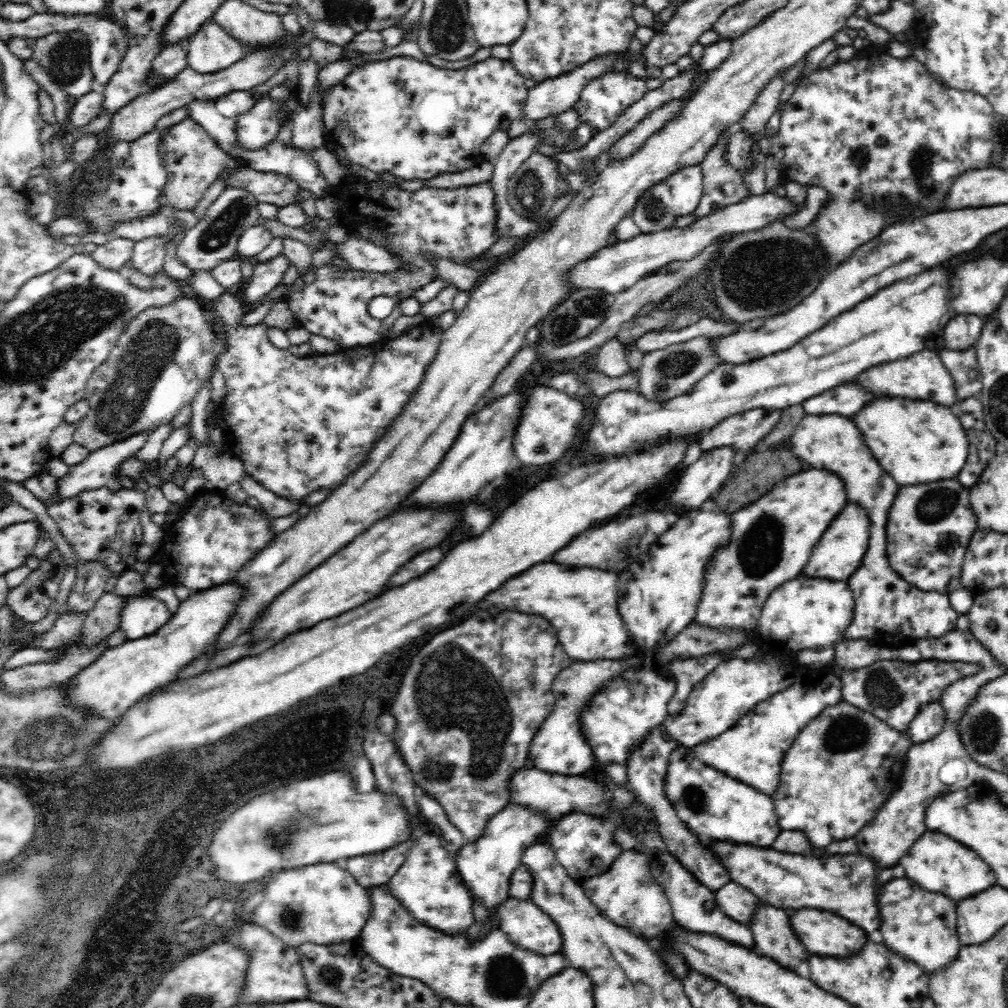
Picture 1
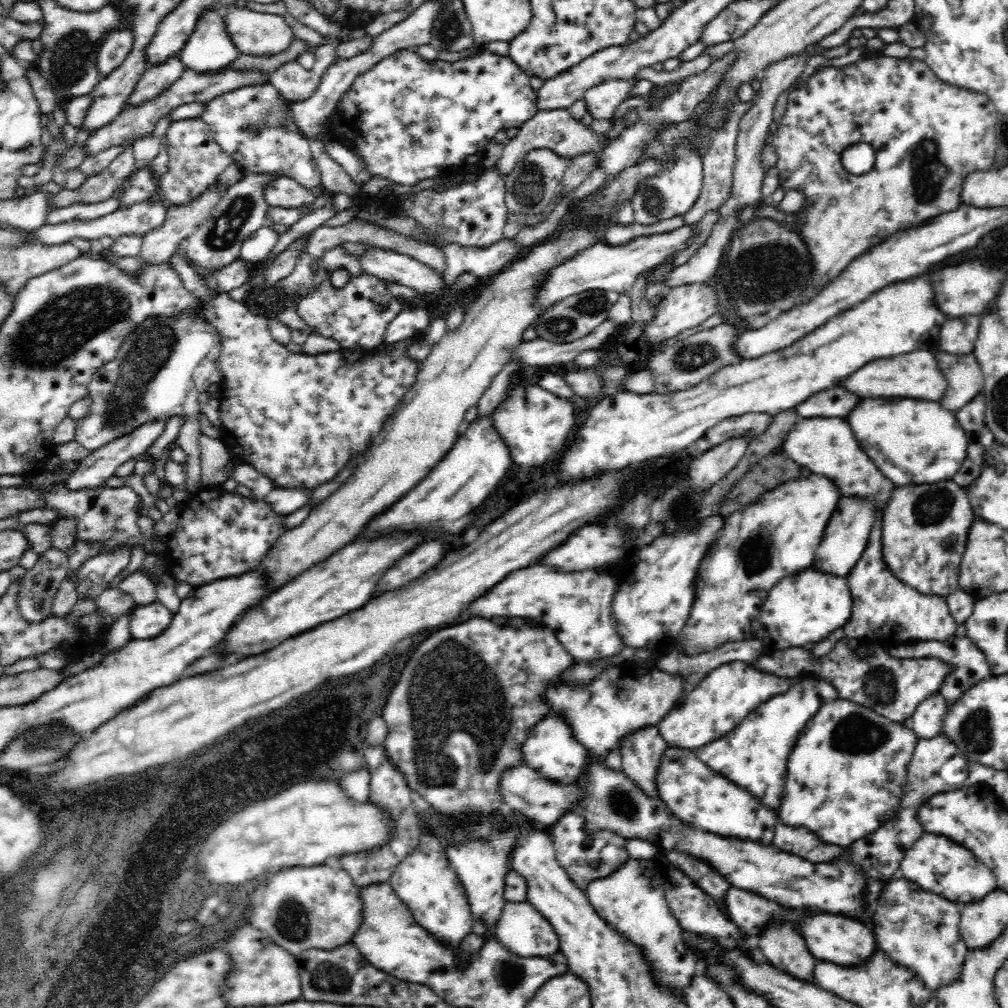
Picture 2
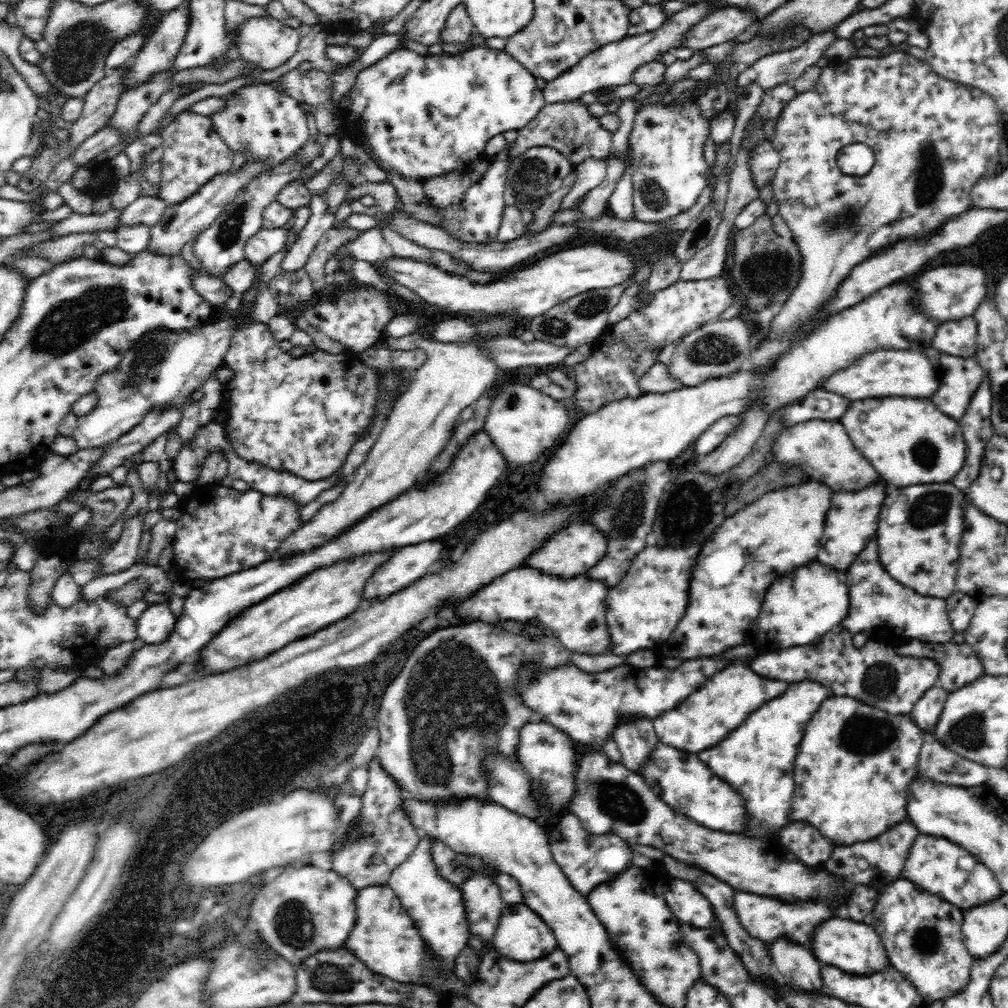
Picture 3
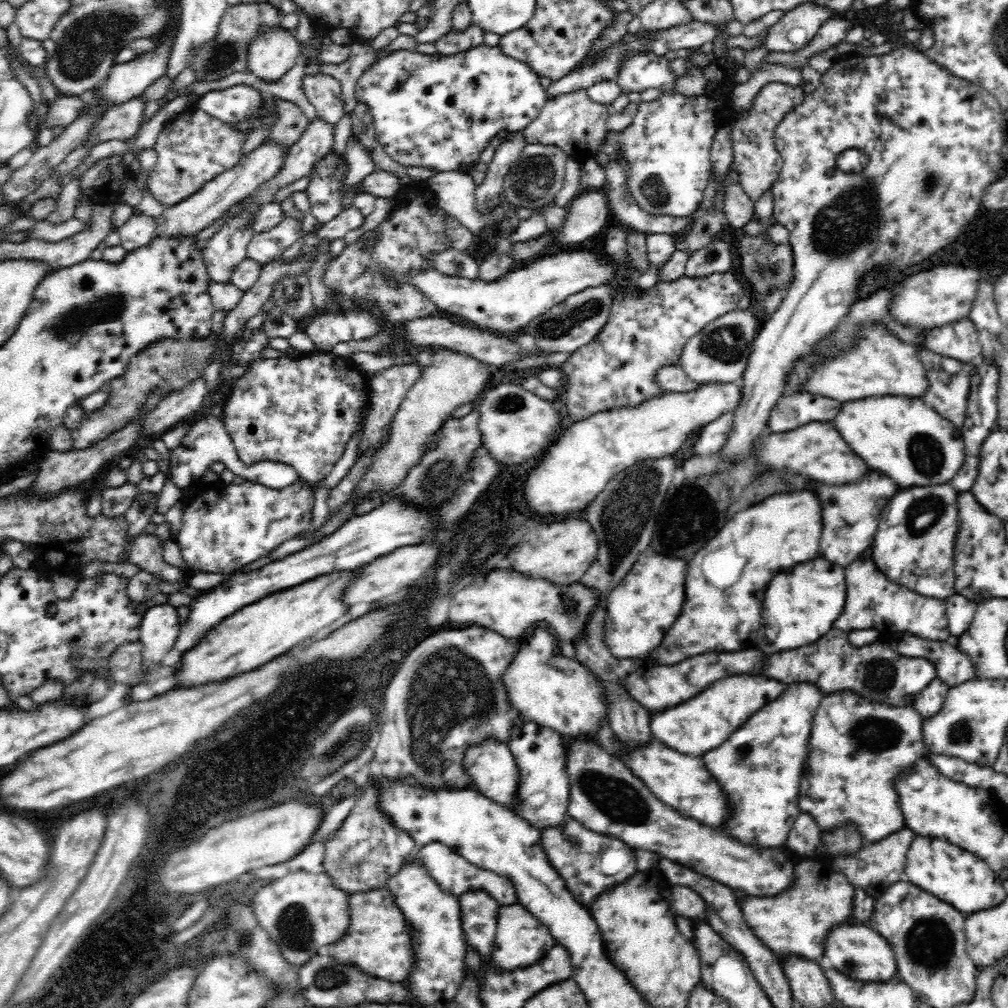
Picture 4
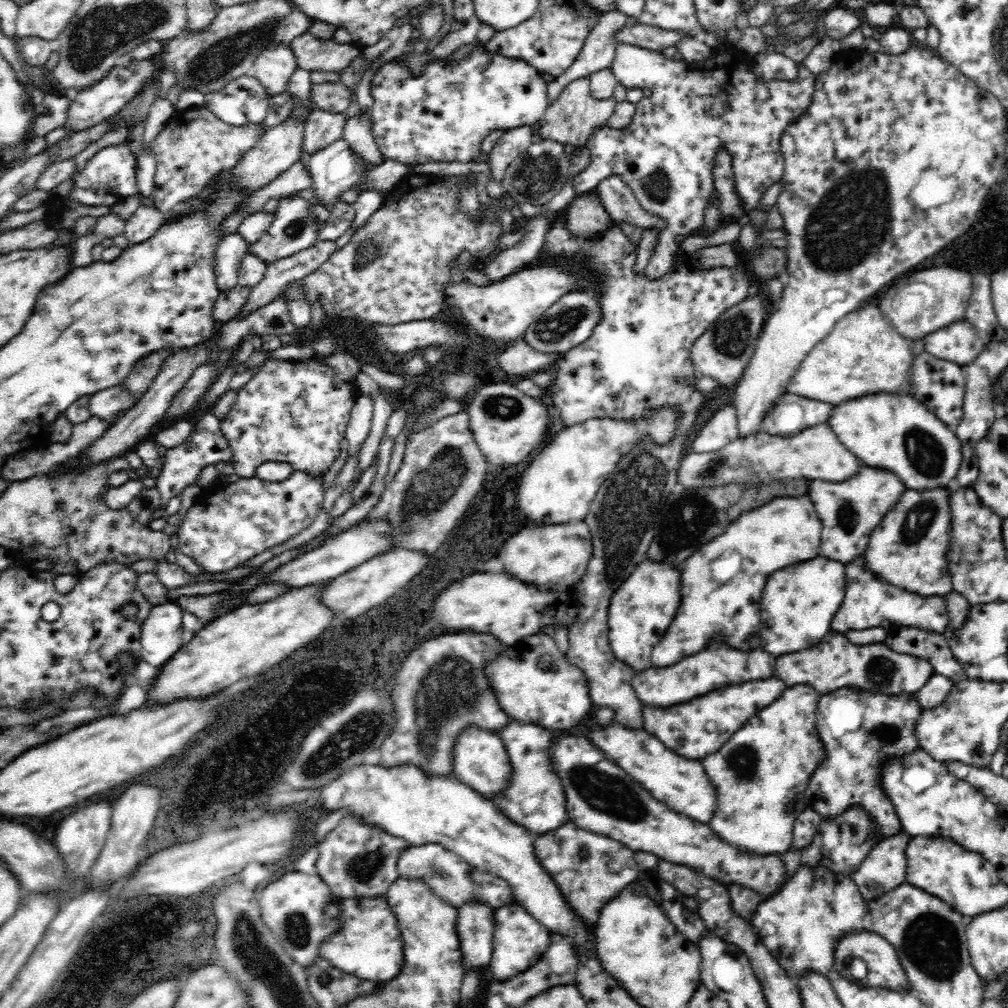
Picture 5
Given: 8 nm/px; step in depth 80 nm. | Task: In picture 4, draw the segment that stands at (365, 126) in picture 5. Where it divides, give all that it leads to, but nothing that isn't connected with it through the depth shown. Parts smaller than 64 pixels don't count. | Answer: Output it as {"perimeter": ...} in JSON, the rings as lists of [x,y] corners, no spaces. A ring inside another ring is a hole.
{"perimeter":[[[353,133],[346,141],[345,161],[348,165],[346,174],[346,184],[343,186],[343,190],[352,188],[354,184],[361,182],[368,174],[378,170],[376,163],[371,160],[368,149],[364,147],[364,144]]]}

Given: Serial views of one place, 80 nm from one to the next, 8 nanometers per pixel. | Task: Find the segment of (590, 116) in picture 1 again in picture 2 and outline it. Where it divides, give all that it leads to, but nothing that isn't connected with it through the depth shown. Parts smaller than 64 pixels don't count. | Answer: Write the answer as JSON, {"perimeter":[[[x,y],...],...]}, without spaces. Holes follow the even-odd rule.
{"perimeter":[[[638,78],[624,80],[609,80],[589,88],[583,99],[587,104],[587,111],[596,118],[614,118],[614,108],[624,100],[630,98],[630,88]]]}

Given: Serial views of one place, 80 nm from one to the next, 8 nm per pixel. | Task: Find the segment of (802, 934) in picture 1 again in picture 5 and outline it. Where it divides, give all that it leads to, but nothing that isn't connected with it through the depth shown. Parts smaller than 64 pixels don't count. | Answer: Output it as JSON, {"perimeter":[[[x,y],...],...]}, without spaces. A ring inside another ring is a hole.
{"perimeter":[[[854,932],[846,938],[840,939],[835,952],[834,969],[848,980],[854,980],[850,975],[849,966],[854,958],[862,958],[866,962],[867,975],[862,980],[856,980],[860,985],[867,987],[882,987],[892,990],[893,992],[911,992],[913,988],[910,981],[907,979],[906,971],[901,965],[901,960],[898,958],[896,949],[884,938],[876,933]]]}

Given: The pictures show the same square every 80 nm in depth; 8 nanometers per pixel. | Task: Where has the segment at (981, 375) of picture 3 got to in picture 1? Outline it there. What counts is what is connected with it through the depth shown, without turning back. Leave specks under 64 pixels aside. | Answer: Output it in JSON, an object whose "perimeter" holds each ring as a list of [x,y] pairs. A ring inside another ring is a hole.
{"perimeter":[[[946,348],[939,352],[940,360],[948,369],[957,390],[958,403],[978,396],[982,391],[983,382],[979,375],[979,364],[976,349],[954,351]]]}

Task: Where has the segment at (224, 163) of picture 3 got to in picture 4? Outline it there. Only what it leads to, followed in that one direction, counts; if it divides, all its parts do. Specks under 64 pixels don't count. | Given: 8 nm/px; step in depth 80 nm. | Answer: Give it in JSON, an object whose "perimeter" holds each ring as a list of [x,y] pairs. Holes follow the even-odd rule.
{"perimeter":[[[195,107],[178,113],[165,124],[156,138],[156,144],[152,146],[157,154],[148,177],[153,197],[171,207],[192,196],[242,158],[249,133]]]}

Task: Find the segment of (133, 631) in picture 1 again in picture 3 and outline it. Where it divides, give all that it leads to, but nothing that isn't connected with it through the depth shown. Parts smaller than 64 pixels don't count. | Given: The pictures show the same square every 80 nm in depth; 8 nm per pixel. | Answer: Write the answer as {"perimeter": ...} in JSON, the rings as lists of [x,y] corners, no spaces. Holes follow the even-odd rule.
{"perimeter":[[[168,605],[150,606],[137,618],[137,638],[146,645],[163,643],[176,628],[177,617]]]}

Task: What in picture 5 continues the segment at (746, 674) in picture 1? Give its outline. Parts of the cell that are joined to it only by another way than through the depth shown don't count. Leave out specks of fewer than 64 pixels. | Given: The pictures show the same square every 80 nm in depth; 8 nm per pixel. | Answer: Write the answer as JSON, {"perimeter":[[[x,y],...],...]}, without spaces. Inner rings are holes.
{"perimeter":[[[778,678],[753,680],[712,690],[685,703],[660,707],[643,704],[642,726],[661,740],[666,748],[690,760],[701,760],[714,754],[749,718],[778,700],[788,686]]]}

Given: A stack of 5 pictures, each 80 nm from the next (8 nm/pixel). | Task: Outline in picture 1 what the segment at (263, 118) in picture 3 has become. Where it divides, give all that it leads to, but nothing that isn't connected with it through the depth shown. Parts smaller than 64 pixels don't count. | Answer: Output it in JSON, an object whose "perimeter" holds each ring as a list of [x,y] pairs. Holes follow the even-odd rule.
{"perimeter":[[[249,90],[232,91],[214,100],[194,101],[187,104],[189,116],[201,124],[206,132],[218,140],[218,146],[230,153],[238,164],[247,165],[258,172],[275,172],[288,176],[302,189],[310,191],[310,196],[318,198],[334,196],[342,203],[338,215],[343,226],[370,226],[384,234],[393,234],[387,250],[395,258],[403,259],[403,264],[390,273],[344,271],[336,267],[320,267],[314,272],[314,284],[304,286],[288,298],[288,304],[301,328],[311,334],[335,340],[340,347],[369,346],[382,342],[382,334],[394,324],[394,318],[372,318],[368,303],[377,296],[389,296],[401,301],[412,297],[412,292],[436,279],[436,263],[441,259],[454,260],[459,265],[470,258],[483,254],[498,242],[496,195],[492,180],[476,185],[457,188],[436,189],[422,187],[410,192],[397,187],[376,185],[361,178],[348,178],[344,184],[330,185],[314,162],[310,150],[298,148],[290,143],[282,143],[274,138],[268,146],[260,150],[244,150],[236,138],[238,117],[248,112],[255,101],[260,101],[268,91],[257,95]]]}

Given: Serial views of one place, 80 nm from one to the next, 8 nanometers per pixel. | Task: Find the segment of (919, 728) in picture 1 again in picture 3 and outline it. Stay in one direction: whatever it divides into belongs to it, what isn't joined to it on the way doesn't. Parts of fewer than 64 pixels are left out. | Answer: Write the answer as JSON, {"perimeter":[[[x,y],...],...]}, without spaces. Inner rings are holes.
{"perimeter":[[[934,684],[934,686],[924,691],[924,694],[913,706],[910,715],[926,735],[934,730],[934,724],[938,724],[938,718],[943,710],[947,696],[947,690]]]}

